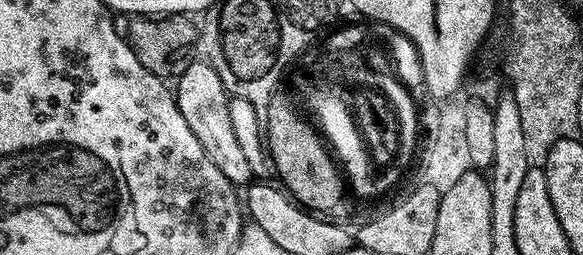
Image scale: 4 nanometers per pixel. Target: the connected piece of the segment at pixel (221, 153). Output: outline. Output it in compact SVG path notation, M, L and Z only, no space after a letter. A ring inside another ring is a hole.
M199 58L191 64L185 63L174 84L174 95L178 110L182 110L182 118L186 118L186 126L194 130L194 138L206 150L206 158L230 178L230 182L237 186L247 186L253 183L254 177L250 170L250 162L244 157L238 146L238 137L234 135L234 125L230 122L230 106L228 105L230 93L228 87L218 78L218 70L208 63L207 59Z

